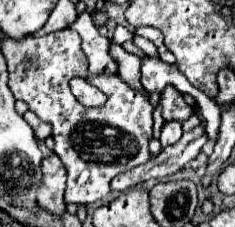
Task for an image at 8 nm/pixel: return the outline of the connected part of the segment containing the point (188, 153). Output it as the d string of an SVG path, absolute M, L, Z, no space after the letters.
M198 125L192 131L186 131L176 145L162 149L162 153L158 157L152 157L144 165L138 165L138 167L114 177L114 181L110 183L110 189L126 191L138 183L146 183L150 179L160 181L168 175L174 175L200 153L200 149L206 141L208 141L208 137L204 133L204 127Z

